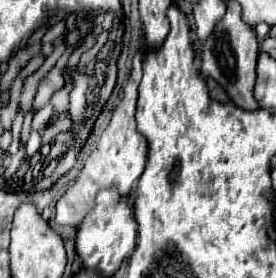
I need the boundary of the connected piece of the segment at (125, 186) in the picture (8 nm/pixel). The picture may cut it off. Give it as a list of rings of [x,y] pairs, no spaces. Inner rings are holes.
[[[138,50],[134,60],[132,60],[132,74],[130,74],[130,80],[126,82],[124,98],[116,106],[114,114],[112,114],[112,120],[110,120],[108,128],[104,130],[104,134],[98,142],[98,148],[88,156],[88,160],[86,160],[82,172],[78,174],[74,186],[70,186],[56,204],[56,218],[54,218],[56,224],[78,226],[82,222],[82,218],[94,208],[96,194],[104,188],[114,186],[120,196],[130,196],[132,190],[134,190],[136,180],[144,172],[146,158],[148,158],[148,142],[138,132],[136,118],[134,118],[136,100],[138,100],[138,84],[142,80],[142,60],[144,60],[144,50]]]

